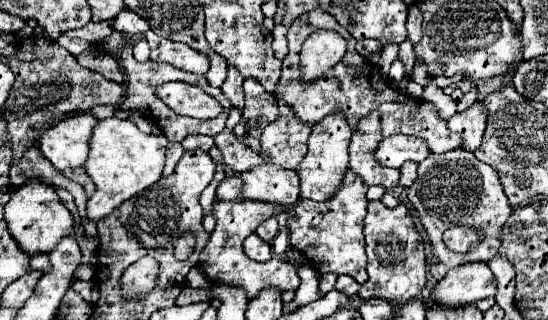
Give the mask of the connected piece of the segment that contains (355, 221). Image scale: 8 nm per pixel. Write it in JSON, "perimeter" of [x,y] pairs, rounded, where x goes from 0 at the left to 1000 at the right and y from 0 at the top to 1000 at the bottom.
{"perimeter":[[[631,541],[624,591],[609,622],[577,634],[566,622],[547,622],[526,678],[529,766],[547,784],[547,797],[580,847],[580,853],[613,853],[642,859],[653,884],[668,878],[668,759],[664,759],[664,678],[668,678],[668,597],[672,584]]]}

